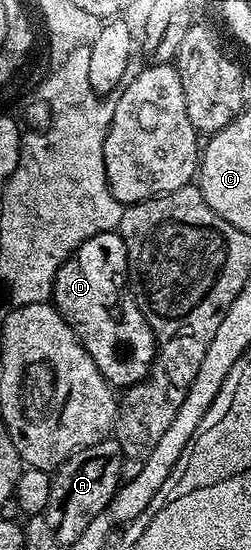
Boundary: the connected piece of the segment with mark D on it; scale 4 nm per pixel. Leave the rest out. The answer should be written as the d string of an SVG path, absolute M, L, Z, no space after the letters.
M119 232L99 233L86 239L86 243L79 245L75 254L65 261L56 273L56 282L52 288L52 301L57 311L76 332L76 338L84 344L90 359L94 359L98 371L113 387L137 385L152 370L152 361L156 358L156 336L140 310L139 300L135 296L132 298L128 290L128 277L130 281L128 252Z

